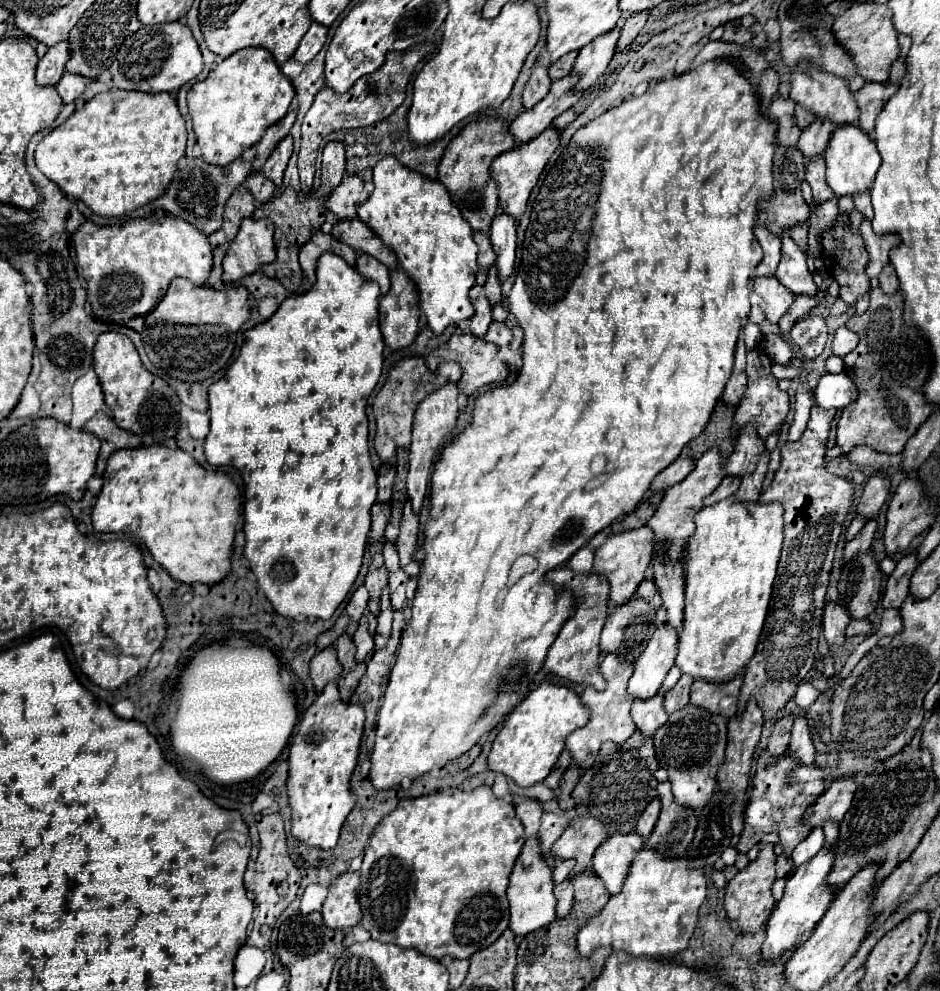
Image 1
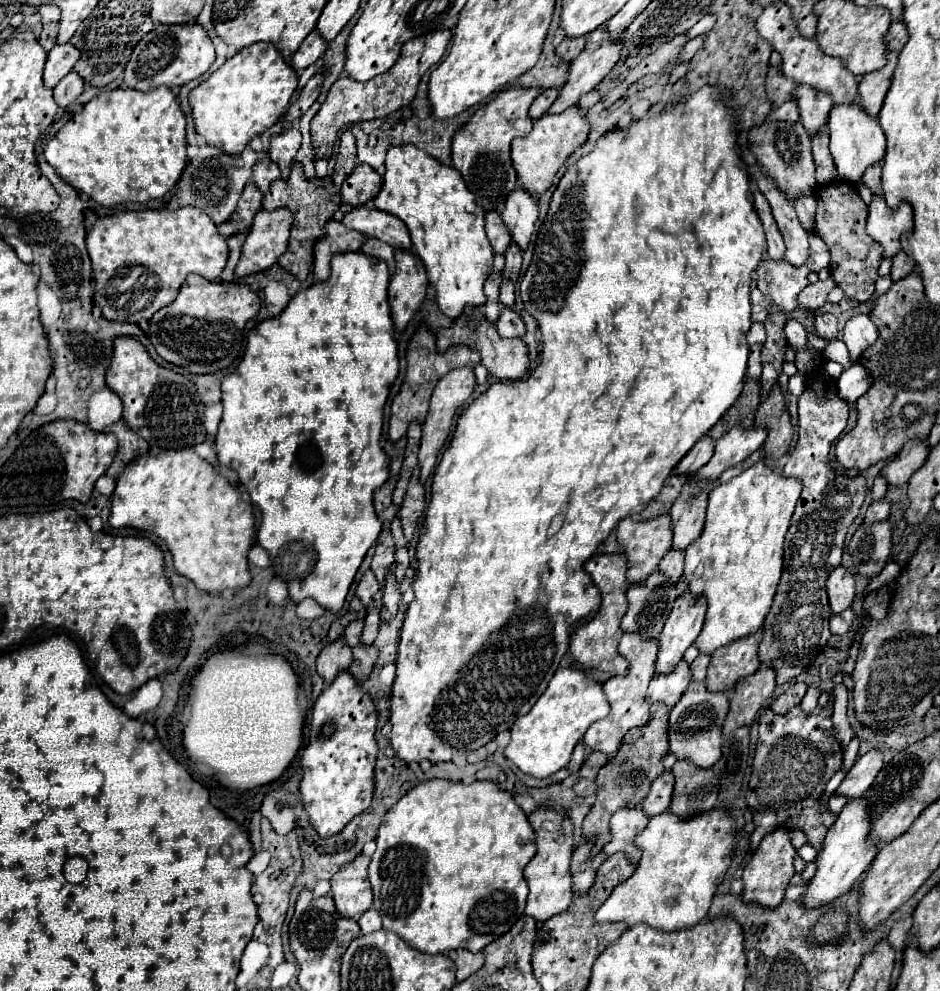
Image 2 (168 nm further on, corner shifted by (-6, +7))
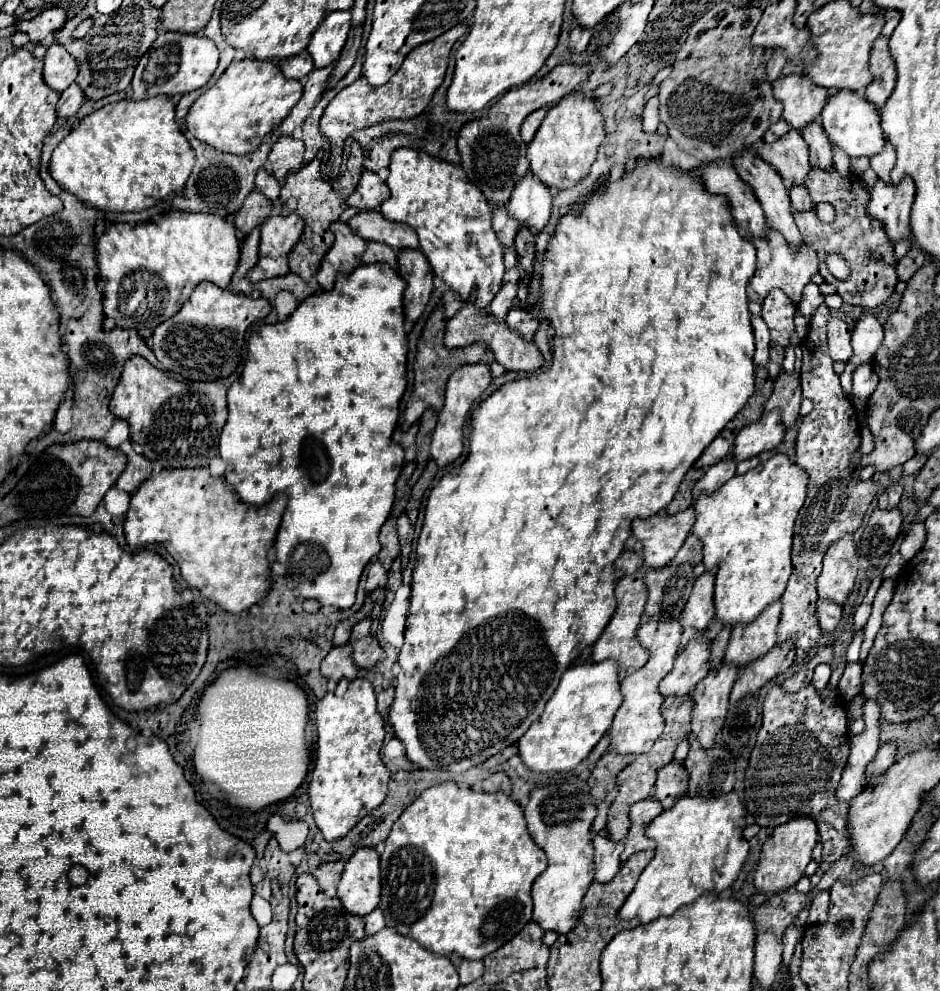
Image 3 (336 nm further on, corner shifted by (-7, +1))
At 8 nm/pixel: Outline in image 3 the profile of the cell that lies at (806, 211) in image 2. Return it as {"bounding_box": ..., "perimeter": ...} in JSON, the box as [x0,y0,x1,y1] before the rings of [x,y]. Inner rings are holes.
{"bounding_box":[790,187,814,211],"perimeter":[[[790,187],[790,203],[794,211],[808,211],[808,207],[814,207],[806,187]]]}

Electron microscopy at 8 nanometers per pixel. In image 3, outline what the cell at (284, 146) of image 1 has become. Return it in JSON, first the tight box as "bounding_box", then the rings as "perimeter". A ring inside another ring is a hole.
{"bounding_box":[268,137,304,183],"perimeter":[[[280,137],[270,155],[268,155],[268,167],[276,175],[280,183],[286,181],[286,175],[296,173],[302,167],[302,155],[304,155],[304,143],[294,137]]]}

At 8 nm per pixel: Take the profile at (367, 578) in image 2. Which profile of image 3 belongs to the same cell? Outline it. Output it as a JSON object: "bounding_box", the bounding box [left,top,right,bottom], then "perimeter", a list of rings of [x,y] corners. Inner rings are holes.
{"bounding_box":[366,561,388,593],"perimeter":[[[378,561],[370,563],[368,577],[366,577],[366,593],[372,593],[374,589],[384,589],[386,587],[386,581],[388,581],[386,569]]]}

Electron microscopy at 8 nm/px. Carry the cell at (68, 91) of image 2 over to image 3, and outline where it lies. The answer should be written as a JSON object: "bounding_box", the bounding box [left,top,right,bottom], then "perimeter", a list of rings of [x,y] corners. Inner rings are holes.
{"bounding_box":[56,83,84,119],"perimeter":[[[72,83],[62,95],[60,95],[60,101],[56,105],[56,111],[58,111],[58,117],[60,119],[68,119],[72,117],[80,105],[84,103],[84,93],[80,91],[80,87],[76,83]]]}

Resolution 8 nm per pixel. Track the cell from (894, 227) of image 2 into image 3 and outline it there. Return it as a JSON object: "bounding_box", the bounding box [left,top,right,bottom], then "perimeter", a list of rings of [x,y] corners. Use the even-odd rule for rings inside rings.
{"bounding_box":[868,177,914,243],"perimeter":[[[908,177],[898,185],[876,181],[872,187],[868,215],[884,225],[890,243],[910,239],[910,211],[914,195],[914,183]]]}

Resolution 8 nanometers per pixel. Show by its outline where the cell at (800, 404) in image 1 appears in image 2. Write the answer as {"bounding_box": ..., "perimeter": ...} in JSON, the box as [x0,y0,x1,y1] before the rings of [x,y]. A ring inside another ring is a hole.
{"bounding_box":[785,319,807,351],"perimeter":[[[789,319],[787,325],[785,325],[785,335],[787,335],[789,345],[795,347],[797,351],[807,349],[807,331],[805,331],[805,327],[799,321]]]}

